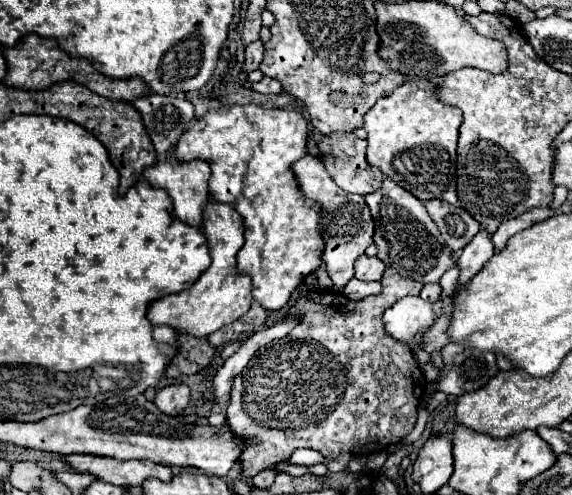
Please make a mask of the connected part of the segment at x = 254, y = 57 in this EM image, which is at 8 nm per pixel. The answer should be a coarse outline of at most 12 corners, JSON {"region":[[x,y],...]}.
{"region":[[260,39],[246,47],[244,71],[260,67],[264,45]]}

